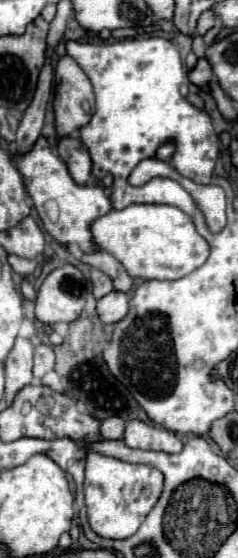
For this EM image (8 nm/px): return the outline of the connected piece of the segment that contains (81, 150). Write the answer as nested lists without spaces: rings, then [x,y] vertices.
[[[67,136],[67,138],[59,140],[57,150],[59,150],[61,160],[67,164],[73,180],[77,184],[85,184],[91,176],[91,158],[89,158],[85,144],[81,140]]]

